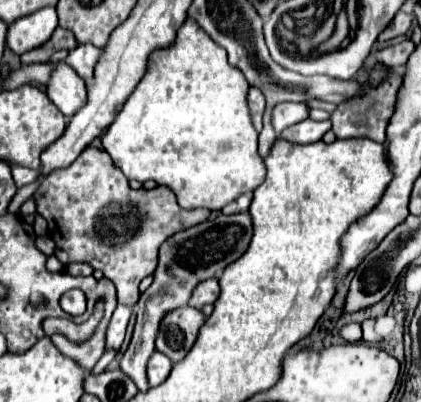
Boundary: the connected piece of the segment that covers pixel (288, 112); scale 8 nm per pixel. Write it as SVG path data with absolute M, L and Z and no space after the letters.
M283 102L283 104L277 104L273 110L273 128L279 134L287 126L293 126L305 118L309 118L309 106L307 104Z

